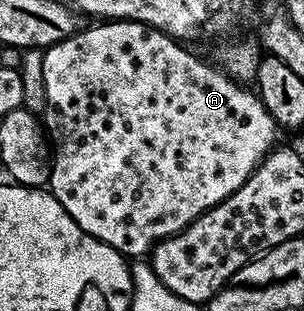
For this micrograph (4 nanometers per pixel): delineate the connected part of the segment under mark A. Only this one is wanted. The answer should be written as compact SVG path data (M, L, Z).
M100 21L97 24L97 27L85 26L76 34L43 48L42 76L46 99L42 126L50 140L52 157L52 176L48 178L47 186L62 205L62 209L66 209L66 213L70 213L70 217L86 233L110 245L125 257L147 256L161 239L177 235L183 227L189 227L202 212L218 205L244 184L246 176L252 175L256 166L277 146L278 124L264 108L264 102L255 90L247 91L243 82L232 79L219 66L211 62L208 64L206 60L191 55L184 48L187 46L183 42L173 39L166 32L149 27L146 23L131 21Z

